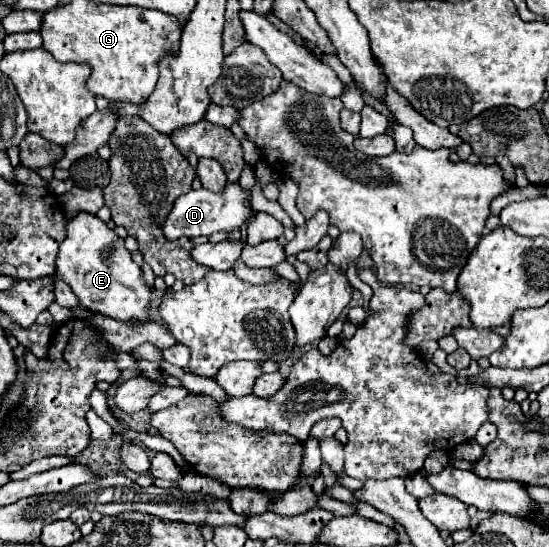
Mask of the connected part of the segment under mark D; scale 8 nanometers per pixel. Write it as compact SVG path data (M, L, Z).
M228 182L224 190L212 192L212 190L190 190L184 196L180 196L174 202L172 212L168 214L166 224L162 226L168 240L176 240L180 236L210 236L214 232L232 232L242 228L242 224L252 216L252 204L250 204L250 192L242 190L238 182Z

